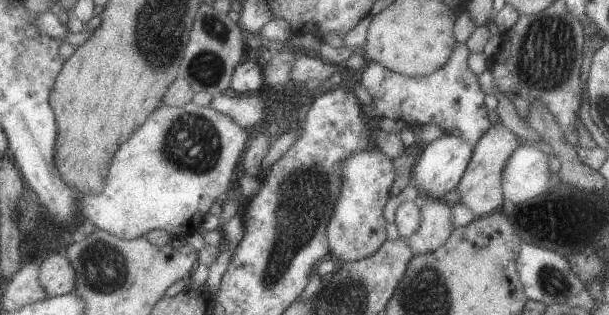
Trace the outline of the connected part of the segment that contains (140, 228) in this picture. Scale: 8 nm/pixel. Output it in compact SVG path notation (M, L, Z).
M188 102L181 106L158 107L150 113L144 125L140 125L120 144L111 159L102 191L82 195L78 213L81 219L92 221L95 229L125 240L144 236L151 229L162 229L172 238L182 238L188 233L191 235L199 228L203 215L208 213L212 203L219 202L226 195L238 153L244 151L247 141L246 133L238 124L208 106Z

